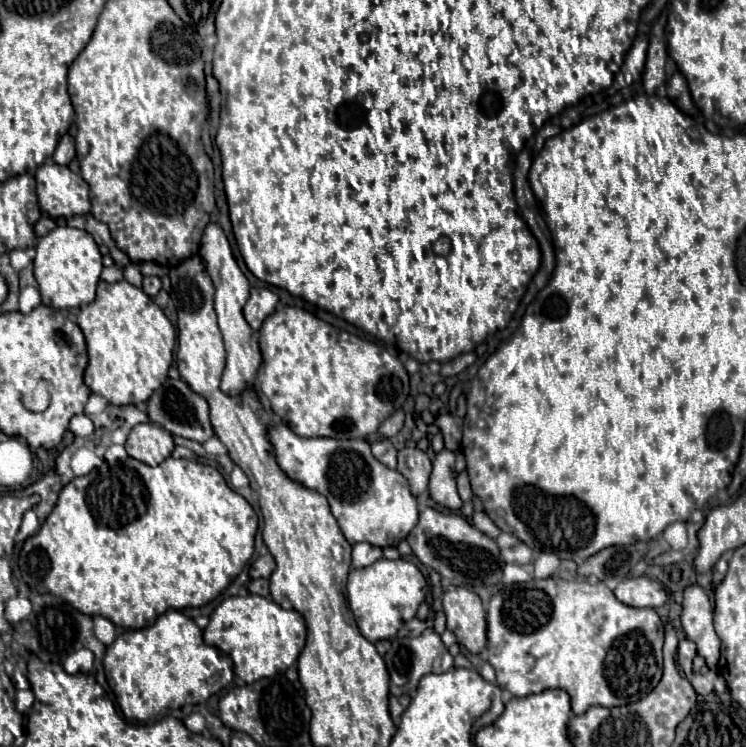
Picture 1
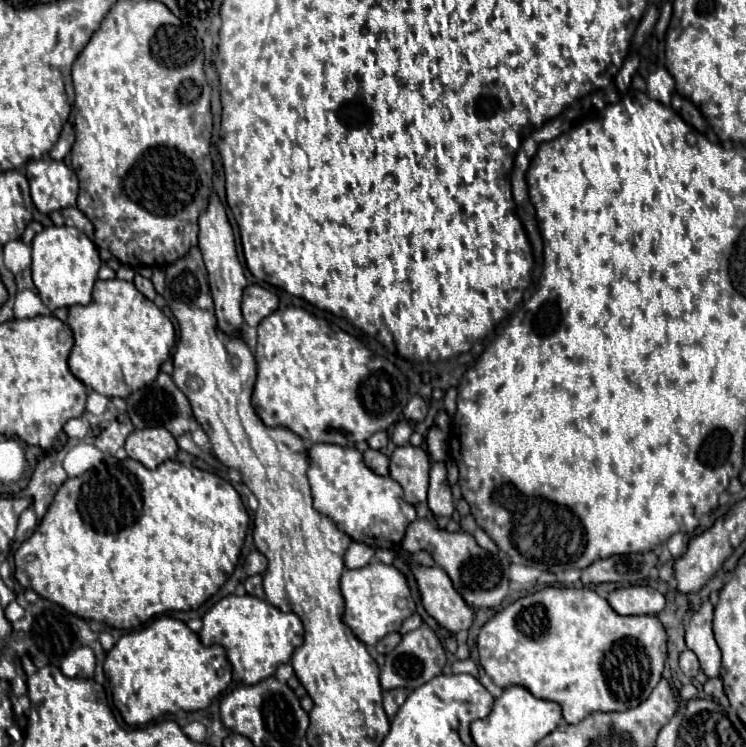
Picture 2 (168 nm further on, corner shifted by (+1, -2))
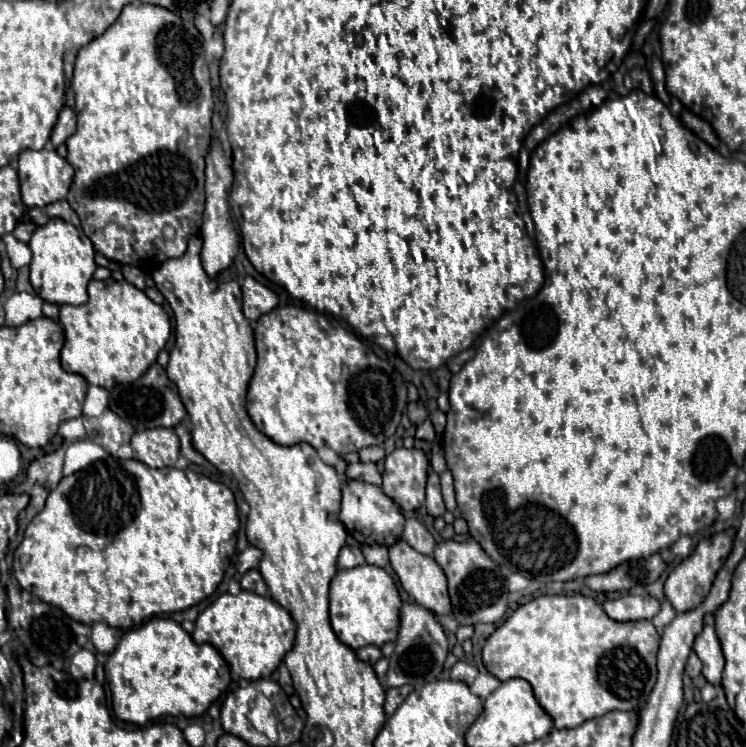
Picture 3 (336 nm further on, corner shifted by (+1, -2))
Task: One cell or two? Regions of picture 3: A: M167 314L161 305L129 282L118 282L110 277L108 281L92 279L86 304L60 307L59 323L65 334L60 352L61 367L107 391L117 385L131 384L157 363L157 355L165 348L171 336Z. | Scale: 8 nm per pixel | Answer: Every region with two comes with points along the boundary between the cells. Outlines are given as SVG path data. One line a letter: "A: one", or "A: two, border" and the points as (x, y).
A: one

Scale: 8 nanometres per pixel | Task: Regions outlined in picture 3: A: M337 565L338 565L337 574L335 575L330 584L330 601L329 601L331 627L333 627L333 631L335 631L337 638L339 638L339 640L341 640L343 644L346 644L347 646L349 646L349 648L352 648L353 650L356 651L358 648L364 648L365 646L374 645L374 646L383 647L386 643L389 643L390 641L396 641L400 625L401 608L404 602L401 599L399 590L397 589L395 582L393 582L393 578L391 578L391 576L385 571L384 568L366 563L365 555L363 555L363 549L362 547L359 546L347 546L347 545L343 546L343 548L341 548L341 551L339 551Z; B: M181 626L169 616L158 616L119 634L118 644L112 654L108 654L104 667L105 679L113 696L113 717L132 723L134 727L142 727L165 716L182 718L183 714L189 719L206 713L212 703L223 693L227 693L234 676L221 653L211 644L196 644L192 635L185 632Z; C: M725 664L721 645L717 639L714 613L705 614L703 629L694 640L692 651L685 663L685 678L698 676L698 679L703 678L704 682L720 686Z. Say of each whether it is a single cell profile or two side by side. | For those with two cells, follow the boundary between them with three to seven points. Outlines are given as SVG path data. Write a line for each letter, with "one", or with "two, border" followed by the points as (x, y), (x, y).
A: two, border (365, 563), (351, 567), (338, 569)
B: one
C: two, border (692, 650), (701, 662), (701, 677)

